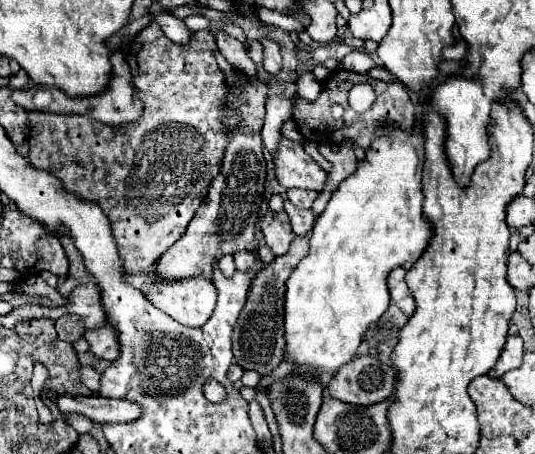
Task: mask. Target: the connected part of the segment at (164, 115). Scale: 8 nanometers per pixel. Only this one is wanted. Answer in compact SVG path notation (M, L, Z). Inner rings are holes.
M150 23L146 29L142 29L134 37L134 41L130 43L130 49L126 53L126 63L130 65L130 71L132 71L132 77L134 77L134 85L140 91L140 99L144 101L144 115L136 123L124 123L124 125L112 127L112 125L100 123L96 119L88 119L86 115L52 115L48 111L32 111L29 115L29 127L31 130L29 137L29 159L32 167L52 173L56 179L62 181L62 187L68 193L80 197L82 201L96 203L104 211L104 215L110 219L112 235L116 239L118 255L122 259L122 267L124 267L126 275L148 275L152 271L152 265L160 259L160 255L184 235L188 223L192 221L192 217L196 215L198 207L202 205L204 195L208 193L208 187L212 185L212 179L220 171L220 163L224 159L224 151L226 151L226 145L228 145L228 135L232 135L232 131L236 131L236 127L240 123L240 113L234 111L234 109L230 109L226 105L228 85L226 85L222 69L216 63L216 51L218 51L216 39L214 39L214 35L210 31L198 31L198 33L194 33L192 35L192 43L188 47L180 47L180 45L172 43L164 35L164 31L160 31L160 27L156 27L156 23Z

